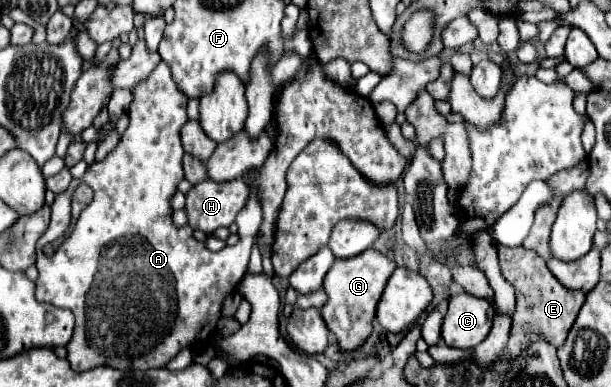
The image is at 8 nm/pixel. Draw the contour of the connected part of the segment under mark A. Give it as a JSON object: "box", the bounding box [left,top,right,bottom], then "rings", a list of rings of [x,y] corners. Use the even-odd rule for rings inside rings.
{"box":[35,61,263,371],"rings":[[[163,61],[143,83],[137,83],[131,89],[131,95],[133,101],[127,109],[129,127],[121,135],[119,145],[103,161],[93,163],[81,179],[73,179],[69,189],[61,193],[71,195],[79,183],[87,183],[95,193],[93,201],[79,215],[73,233],[51,257],[37,249],[39,279],[35,297],[55,307],[69,309],[75,315],[75,331],[67,343],[67,361],[73,371],[87,371],[97,365],[109,365],[123,371],[133,367],[165,367],[181,347],[195,347],[209,341],[217,331],[215,323],[221,317],[221,303],[241,281],[249,263],[251,245],[263,223],[259,189],[251,179],[251,173],[257,169],[247,169],[241,179],[247,183],[251,195],[247,207],[237,215],[237,221],[241,221],[237,245],[211,253],[205,243],[193,237],[191,227],[173,227],[169,197],[177,191],[177,183],[183,179],[181,157],[185,151],[181,147],[179,129],[187,121],[187,95],[179,91],[171,69]]]}

